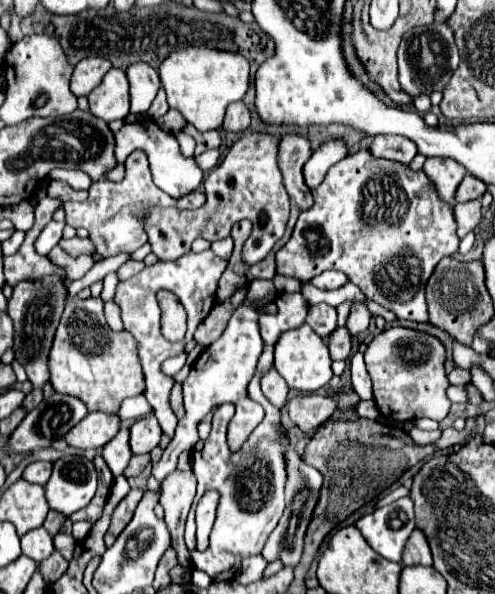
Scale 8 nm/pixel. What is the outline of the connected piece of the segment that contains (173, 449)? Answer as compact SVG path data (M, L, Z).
M258 301L258 303L242 303L234 315L228 321L226 331L222 333L222 337L218 341L214 341L212 345L208 345L202 355L196 359L196 363L192 365L192 371L188 375L188 379L182 383L182 391L184 391L184 407L186 407L186 415L184 419L178 421L176 433L170 441L170 445L164 449L162 459L152 467L152 475L162 481L166 475L170 475L176 465L178 465L178 457L182 451L192 449L198 443L198 431L196 425L200 423L200 419L212 411L214 407L220 407L222 403L232 403L235 407L235 415L228 426L228 445L231 451L238 451L246 442L248 433L258 425L258 421L264 417L264 411L258 403L254 403L248 397L248 383L254 375L258 357L262 353L264 341L260 337L260 329L258 329L258 307L262 307L268 301Z

